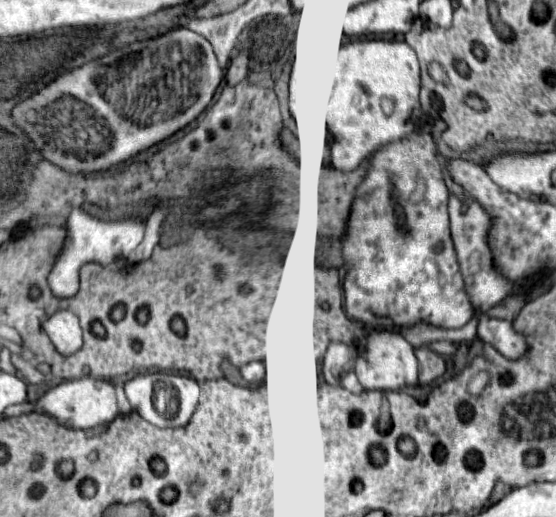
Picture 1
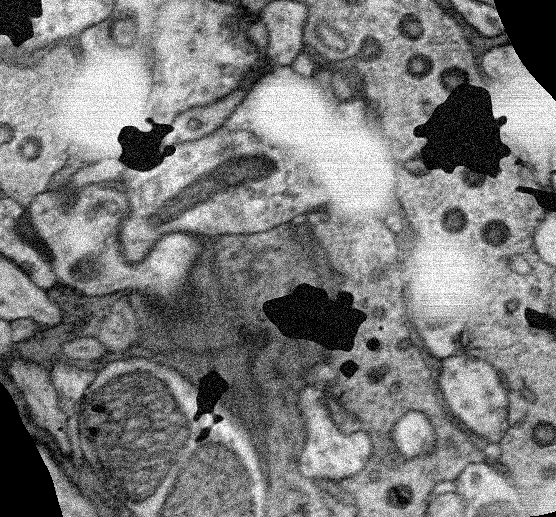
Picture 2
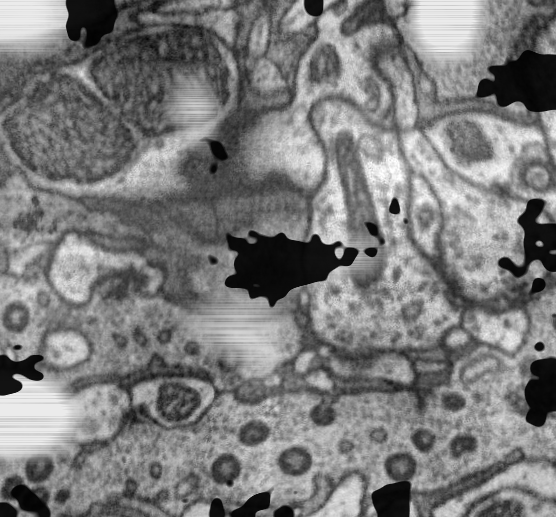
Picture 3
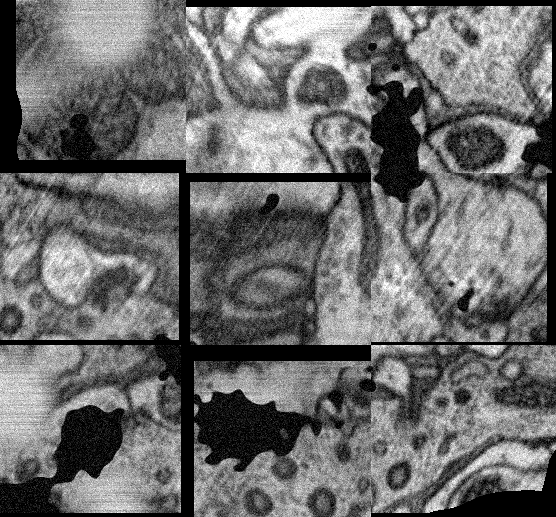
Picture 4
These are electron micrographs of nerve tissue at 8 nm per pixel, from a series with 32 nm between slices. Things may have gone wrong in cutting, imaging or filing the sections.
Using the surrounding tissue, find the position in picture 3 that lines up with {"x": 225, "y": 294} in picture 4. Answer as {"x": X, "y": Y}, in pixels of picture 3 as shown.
{"x": 219, "y": 286}

